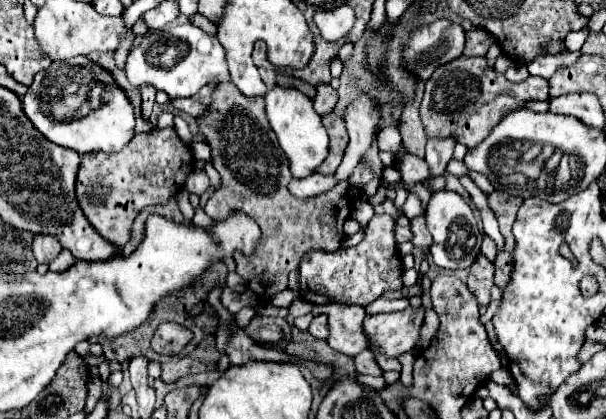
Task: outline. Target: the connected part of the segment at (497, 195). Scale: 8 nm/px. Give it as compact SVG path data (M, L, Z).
M494 190L490 196L488 196L488 206L490 210L494 212L498 224L500 224L500 232L504 236L504 250L506 252L512 252L512 246L514 246L514 238L512 238L512 224L514 224L514 218L516 218L516 212L522 204L522 196L512 196L504 190Z

